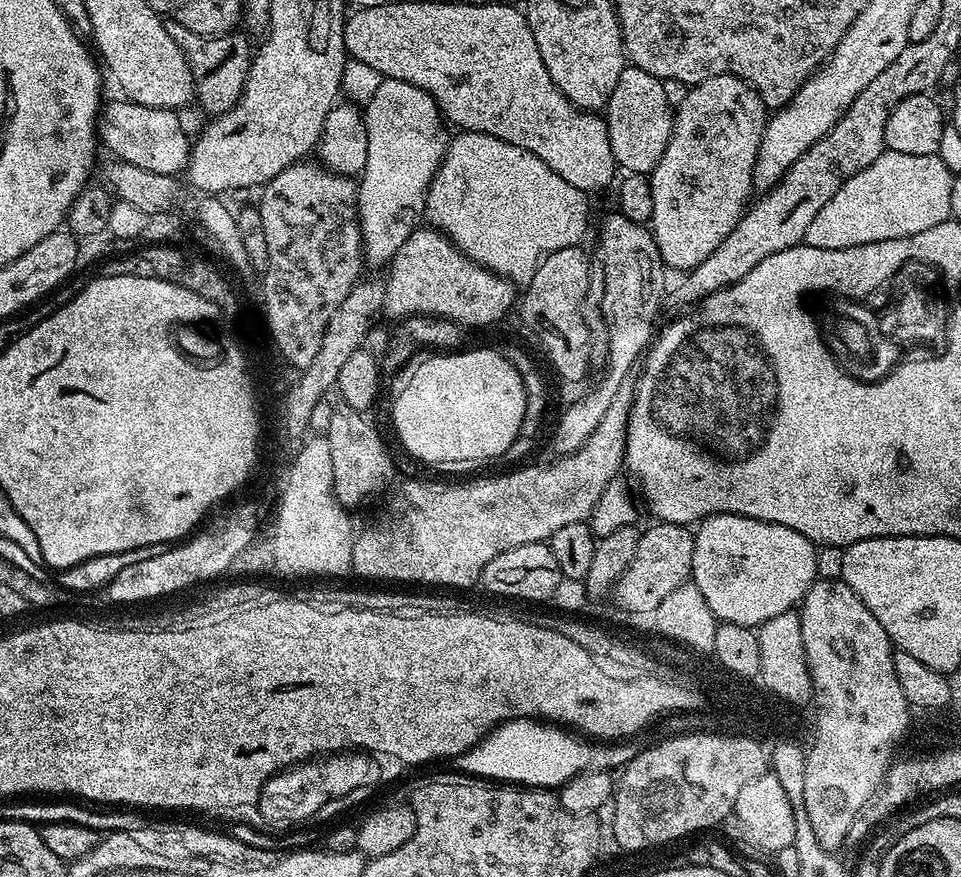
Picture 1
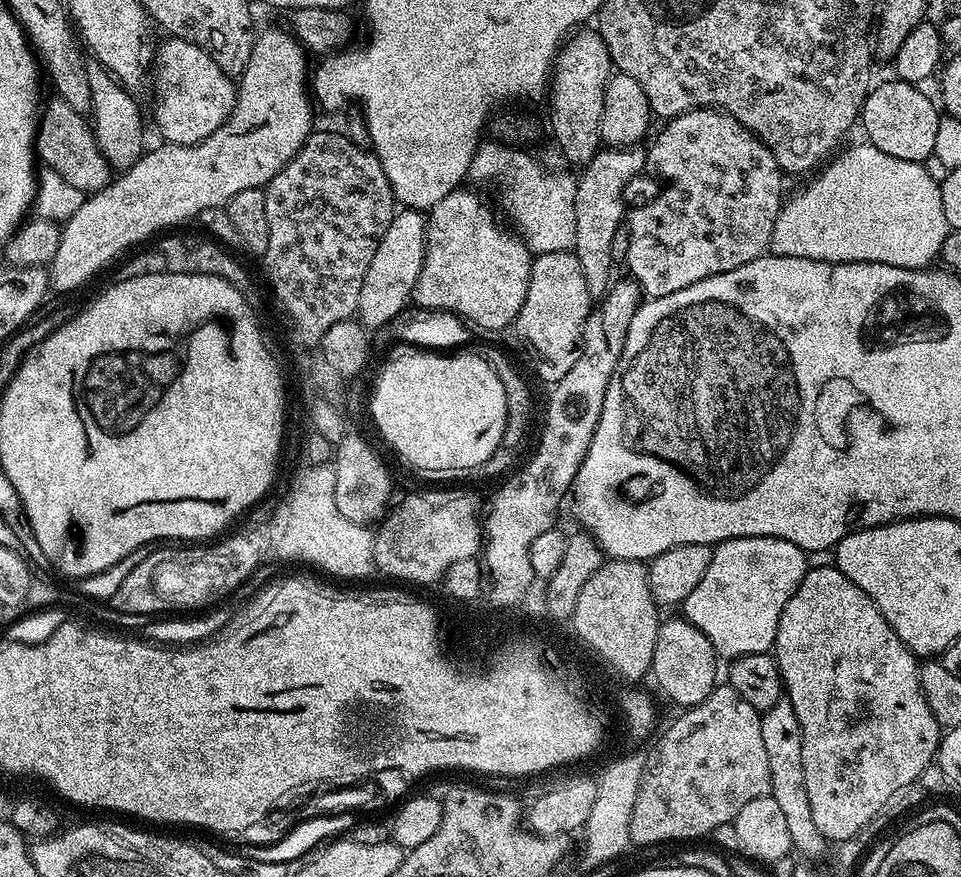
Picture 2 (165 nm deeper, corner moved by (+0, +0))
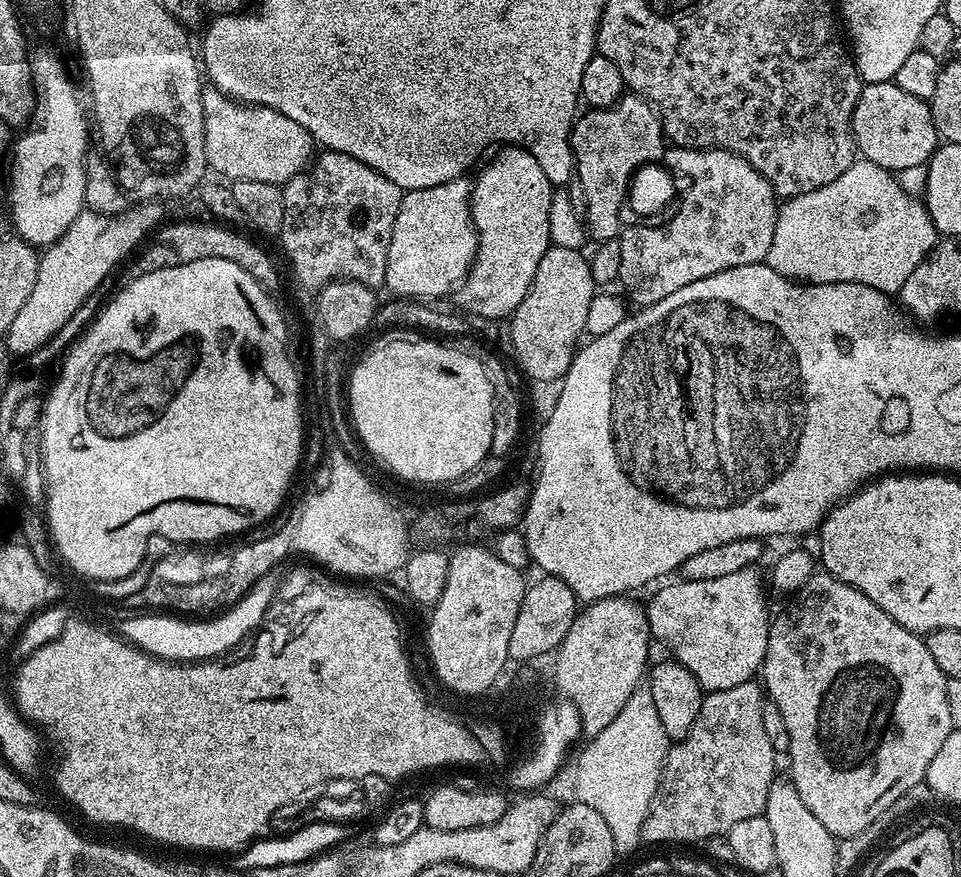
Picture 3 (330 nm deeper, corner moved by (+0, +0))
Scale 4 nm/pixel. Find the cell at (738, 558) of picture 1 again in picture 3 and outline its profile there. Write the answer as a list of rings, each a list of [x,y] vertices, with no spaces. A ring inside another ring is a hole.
[[[751,566],[707,582],[680,578],[677,584],[657,587],[652,601],[647,601],[653,637],[659,643],[661,640],[675,660],[694,674],[705,693],[730,690],[730,686],[753,679],[764,667],[770,611],[764,601],[765,581],[760,581],[756,570]]]

